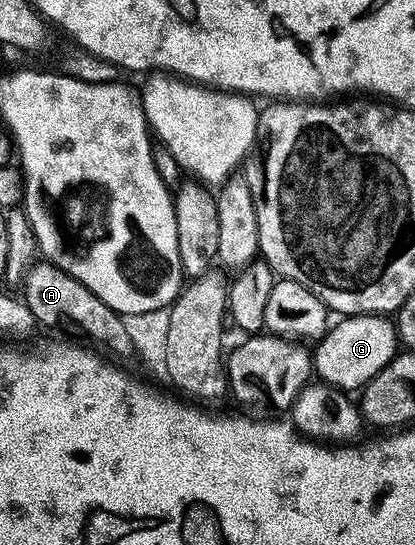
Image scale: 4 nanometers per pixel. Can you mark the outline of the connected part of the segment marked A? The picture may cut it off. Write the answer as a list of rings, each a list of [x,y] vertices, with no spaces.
[[[46,261],[35,264],[25,276],[23,301],[33,313],[40,326],[53,327],[63,321],[69,321],[97,343],[109,345],[112,351],[121,357],[133,357],[135,347],[126,332],[120,314],[108,308],[97,295],[83,287],[74,277]]]

